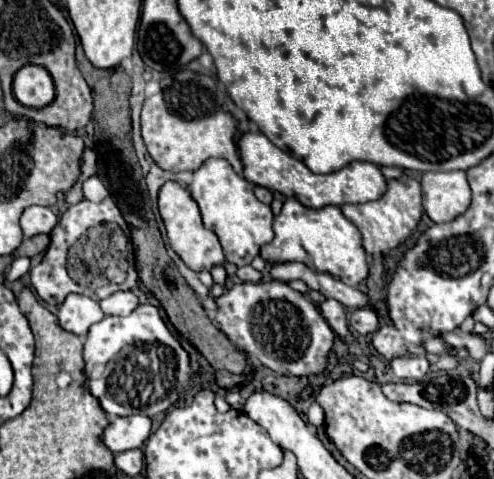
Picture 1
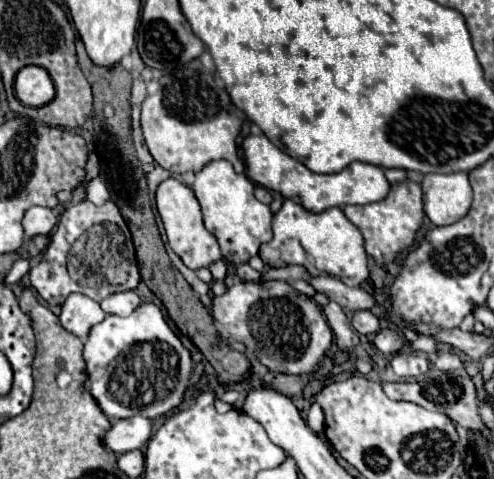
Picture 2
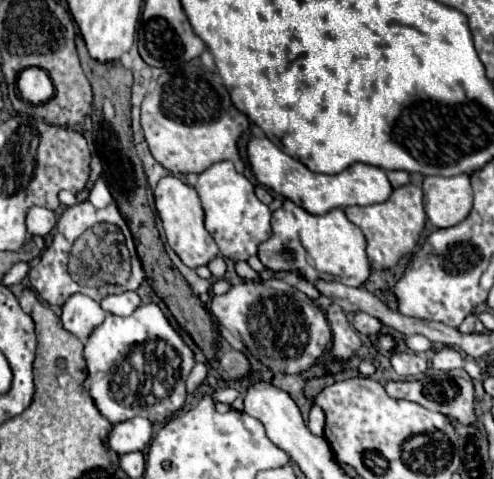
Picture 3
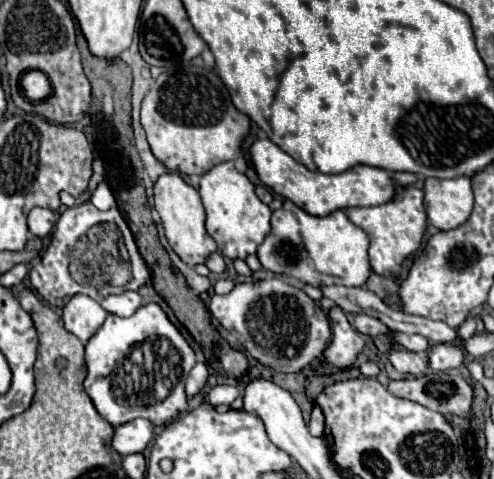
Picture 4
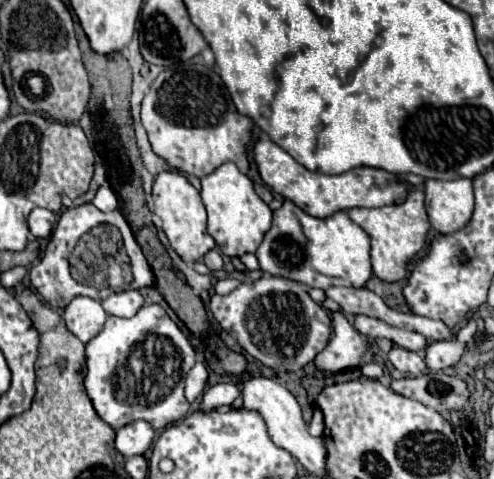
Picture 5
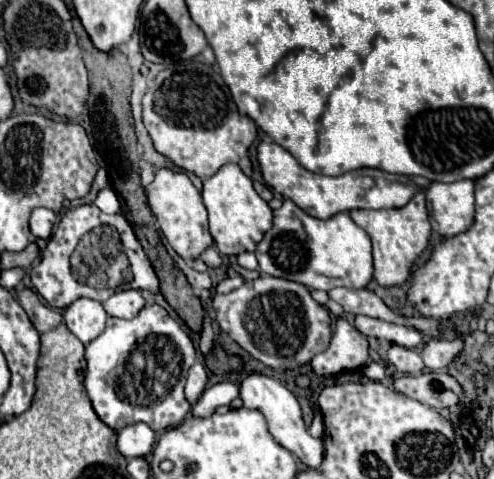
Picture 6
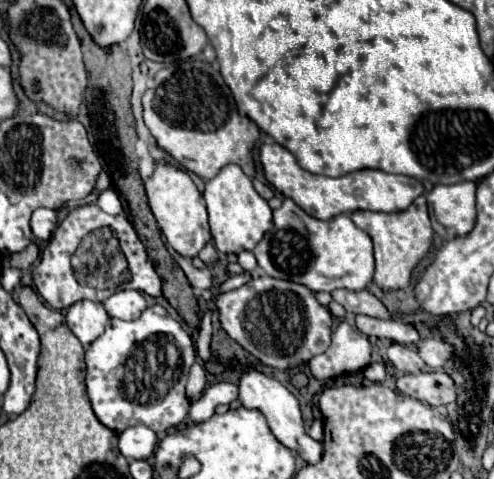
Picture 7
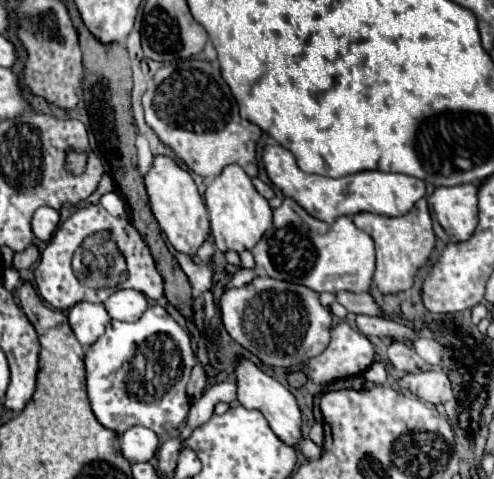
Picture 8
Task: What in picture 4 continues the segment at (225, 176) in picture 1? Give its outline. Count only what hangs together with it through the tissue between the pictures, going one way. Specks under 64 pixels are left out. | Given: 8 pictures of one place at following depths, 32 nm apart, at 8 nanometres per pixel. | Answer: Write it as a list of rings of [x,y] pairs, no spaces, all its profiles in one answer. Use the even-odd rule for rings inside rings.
[[[222,162],[218,166],[214,166],[210,172],[206,172],[202,178],[200,178],[200,198],[204,202],[204,208],[206,208],[206,230],[208,234],[216,240],[218,244],[218,252],[222,256],[228,256],[228,258],[246,258],[248,254],[256,254],[256,248],[262,244],[262,240],[266,238],[266,234],[270,232],[270,214],[272,210],[256,196],[254,192],[254,184],[244,176],[240,174],[236,168],[234,168],[234,162]]]

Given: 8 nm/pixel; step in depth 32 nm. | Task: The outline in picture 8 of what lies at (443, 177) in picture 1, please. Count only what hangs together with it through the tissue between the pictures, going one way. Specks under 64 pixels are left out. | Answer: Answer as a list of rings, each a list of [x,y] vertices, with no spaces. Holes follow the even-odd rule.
[[[474,184],[436,188],[436,192],[428,196],[428,206],[452,242],[468,240],[476,230],[478,188]]]

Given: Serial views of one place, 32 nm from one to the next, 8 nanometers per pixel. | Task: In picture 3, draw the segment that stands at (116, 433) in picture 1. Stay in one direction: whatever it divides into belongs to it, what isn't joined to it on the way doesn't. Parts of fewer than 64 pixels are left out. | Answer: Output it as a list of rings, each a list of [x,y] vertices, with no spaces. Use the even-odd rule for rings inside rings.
[[[132,418],[112,428],[110,448],[120,456],[128,452],[142,452],[152,440],[152,422],[148,418]]]

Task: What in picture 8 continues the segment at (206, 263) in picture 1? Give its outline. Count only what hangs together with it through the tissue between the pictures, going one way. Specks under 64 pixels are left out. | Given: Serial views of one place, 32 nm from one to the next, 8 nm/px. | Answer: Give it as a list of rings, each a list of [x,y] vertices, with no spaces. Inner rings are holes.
[[[154,156],[154,162],[150,170],[144,176],[148,198],[152,212],[162,228],[162,232],[168,236],[172,246],[178,252],[184,252],[188,256],[194,256],[200,244],[208,238],[210,234],[210,224],[208,224],[208,212],[206,206],[198,194],[198,188],[188,174],[188,170],[182,170],[170,156]]]

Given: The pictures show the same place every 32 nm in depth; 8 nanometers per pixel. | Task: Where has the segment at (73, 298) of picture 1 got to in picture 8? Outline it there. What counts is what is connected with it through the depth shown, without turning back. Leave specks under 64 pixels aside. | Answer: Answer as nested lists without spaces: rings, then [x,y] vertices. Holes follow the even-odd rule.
[[[80,302],[70,308],[68,322],[70,322],[78,342],[82,346],[90,346],[104,334],[104,328],[110,322],[110,316],[102,304]]]

